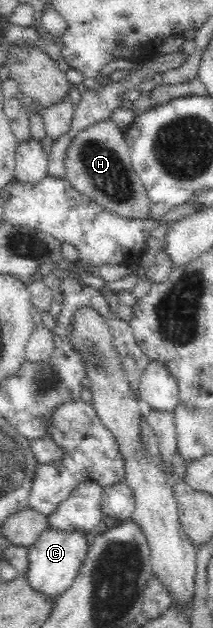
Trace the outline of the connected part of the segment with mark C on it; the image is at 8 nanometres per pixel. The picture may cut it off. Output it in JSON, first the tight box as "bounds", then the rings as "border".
{"bounds":[27,526,90,597],"border":[[[49,526],[40,536],[37,541],[31,547],[27,548],[29,554],[29,571],[27,571],[27,578],[29,578],[29,582],[31,582],[31,586],[33,588],[37,588],[39,590],[43,590],[48,597],[51,595],[61,595],[61,593],[65,592],[79,573],[81,569],[83,561],[85,561],[85,557],[87,557],[87,553],[89,551],[89,541],[87,541],[87,537],[90,537],[90,533],[85,532],[85,530],[65,530],[59,528],[53,528],[53,526]]]}

